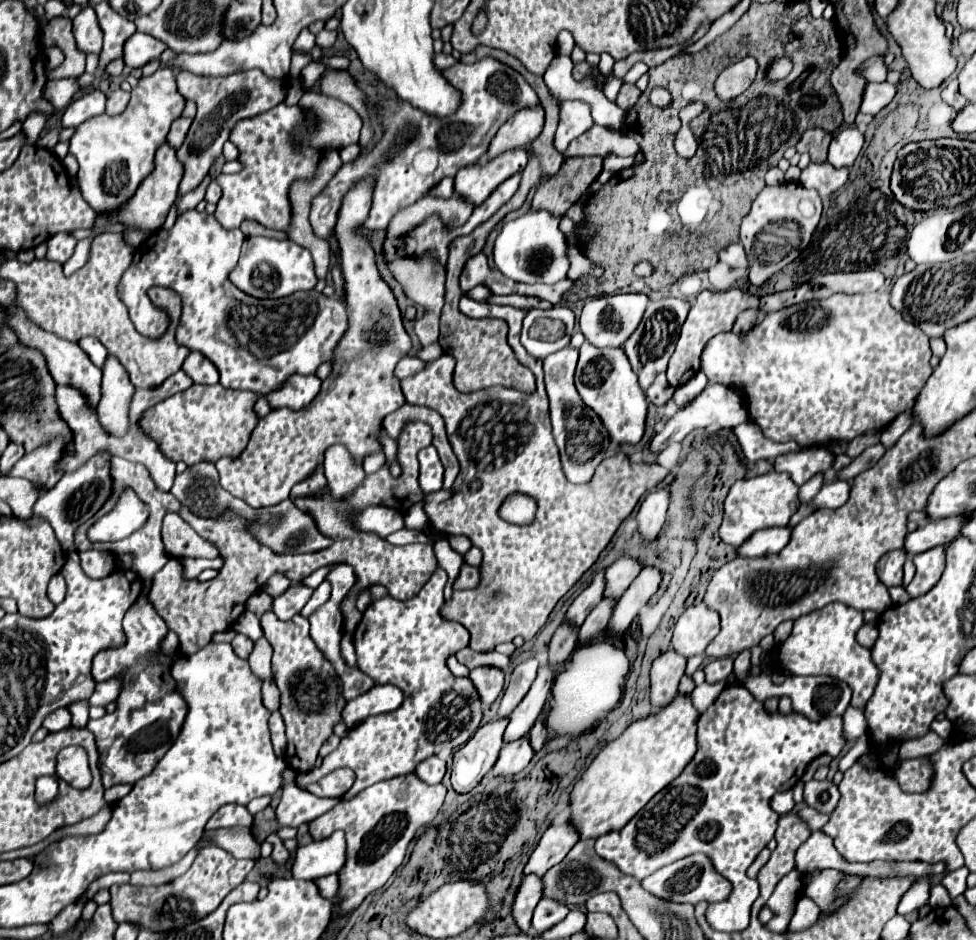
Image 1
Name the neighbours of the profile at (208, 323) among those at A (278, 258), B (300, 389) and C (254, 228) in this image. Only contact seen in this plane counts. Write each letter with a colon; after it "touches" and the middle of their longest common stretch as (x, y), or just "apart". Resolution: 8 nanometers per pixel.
A: touches (253, 295)
B: touches (287, 379)
C: touches (242, 232)

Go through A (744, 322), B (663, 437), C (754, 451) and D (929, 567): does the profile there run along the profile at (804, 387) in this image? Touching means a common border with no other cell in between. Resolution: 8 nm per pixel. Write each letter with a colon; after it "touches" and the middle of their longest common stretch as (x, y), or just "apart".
A: touches (749, 328)
B: touches (744, 403)
C: touches (774, 440)
D: apart

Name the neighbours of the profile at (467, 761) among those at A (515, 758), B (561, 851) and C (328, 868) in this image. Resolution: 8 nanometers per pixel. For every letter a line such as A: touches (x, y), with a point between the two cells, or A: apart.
A: touches (498, 757)
B: apart
C: apart

